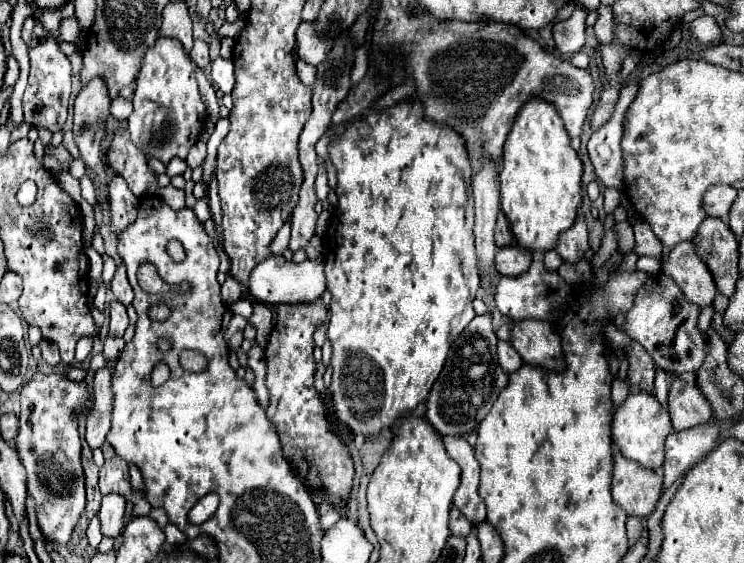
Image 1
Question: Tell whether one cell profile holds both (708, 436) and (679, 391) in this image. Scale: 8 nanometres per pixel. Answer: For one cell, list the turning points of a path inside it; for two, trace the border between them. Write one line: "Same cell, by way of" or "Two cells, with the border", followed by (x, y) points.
Two cells, with the border (673, 429), (677, 431), (687, 430), (690, 428), (695, 428), (696, 426), (702, 424), (707, 424), (708, 422), (714, 420)

